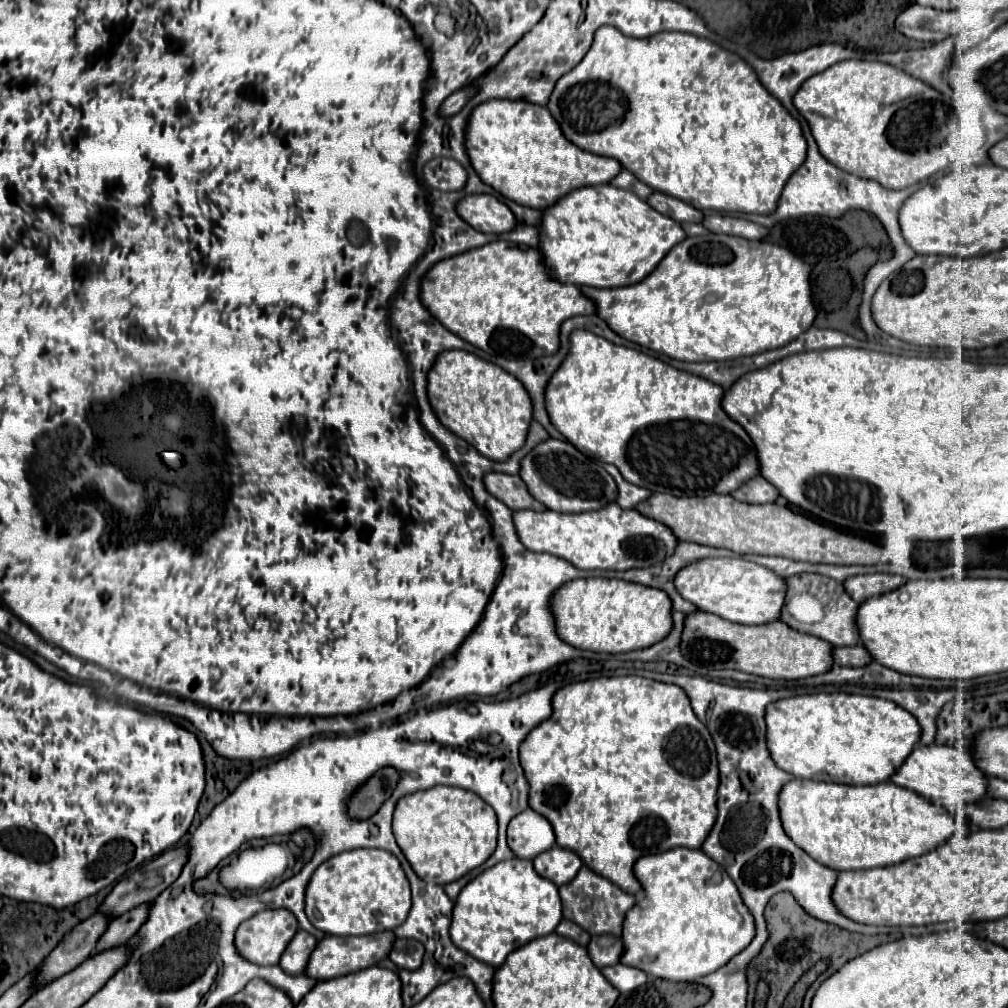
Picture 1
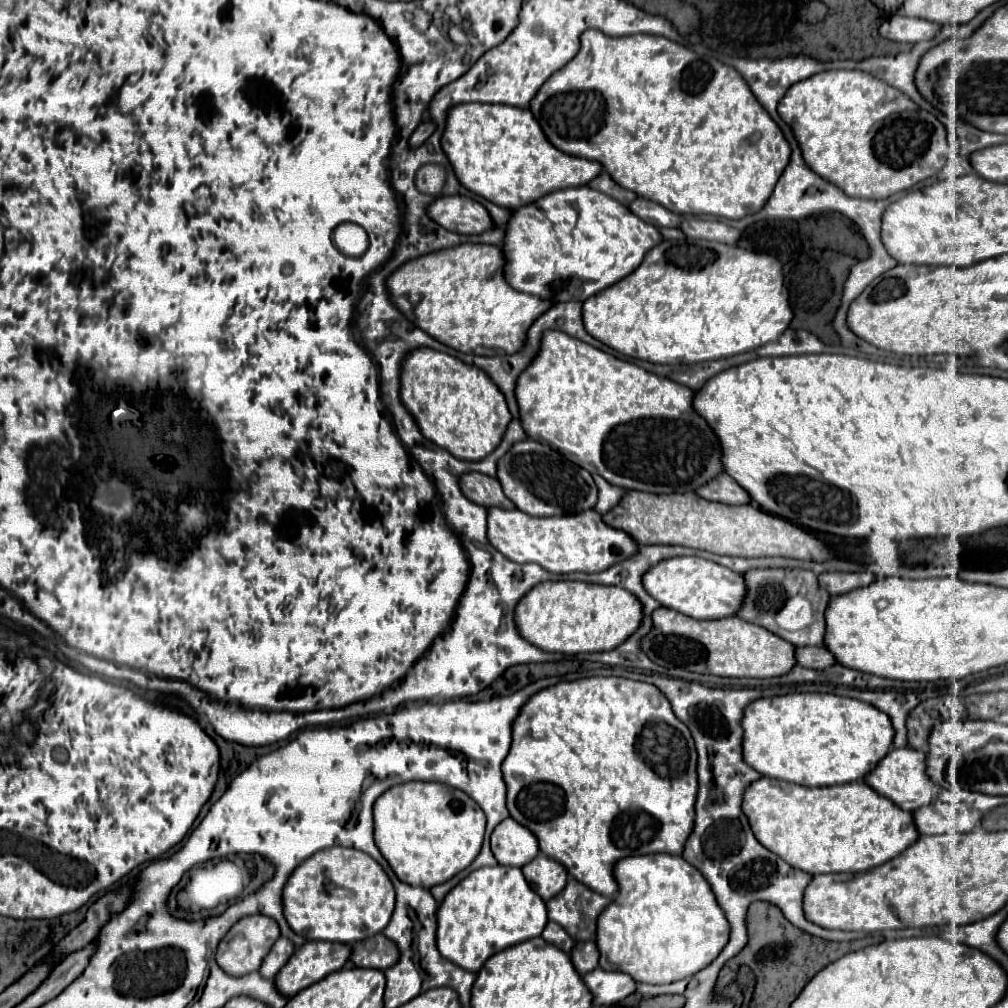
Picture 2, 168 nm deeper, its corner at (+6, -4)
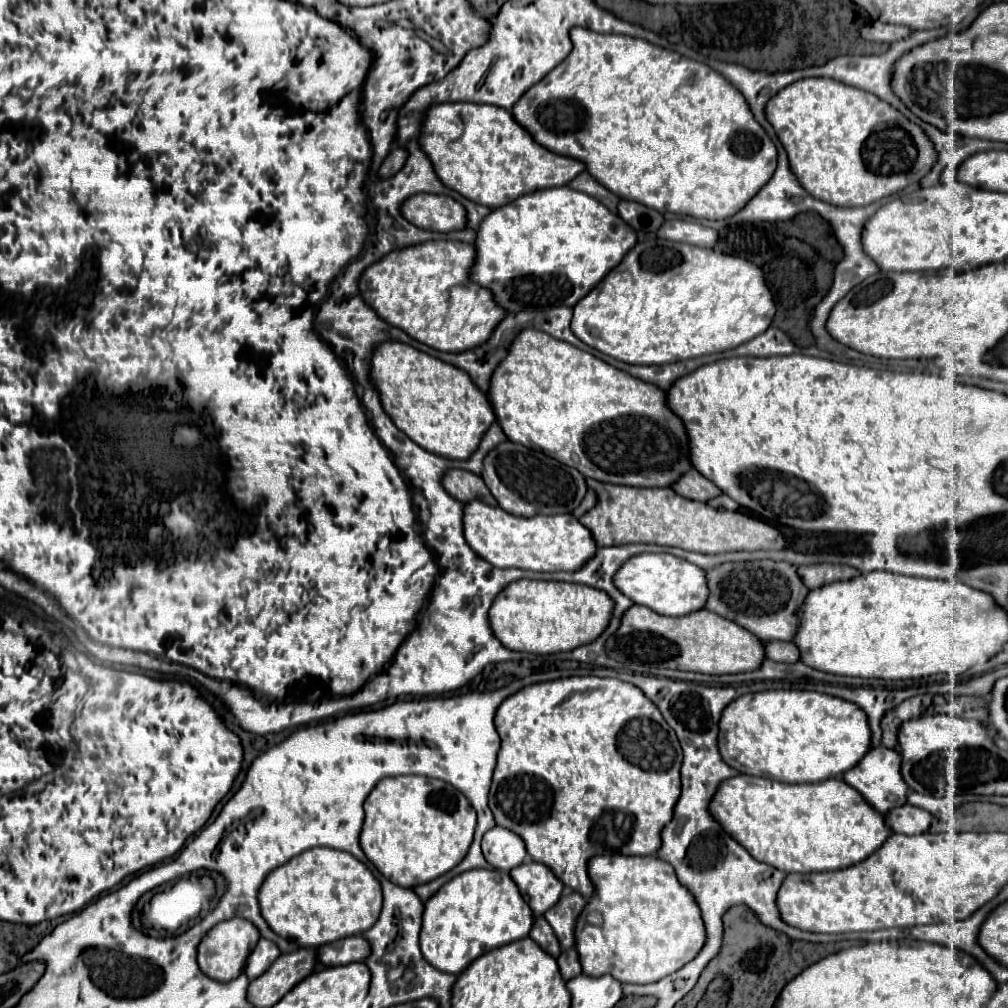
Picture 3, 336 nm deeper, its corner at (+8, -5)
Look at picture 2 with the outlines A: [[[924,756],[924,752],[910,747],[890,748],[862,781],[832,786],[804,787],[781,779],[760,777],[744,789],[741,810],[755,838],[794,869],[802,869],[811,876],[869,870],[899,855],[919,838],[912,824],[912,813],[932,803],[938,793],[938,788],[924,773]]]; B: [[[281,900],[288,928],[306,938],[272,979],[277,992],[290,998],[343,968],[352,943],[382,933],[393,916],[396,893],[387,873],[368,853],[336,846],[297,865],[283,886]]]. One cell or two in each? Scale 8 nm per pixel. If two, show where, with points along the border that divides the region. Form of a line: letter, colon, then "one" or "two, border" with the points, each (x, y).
A: two, border (861, 781), (882, 796), (888, 798), (901, 809), (911, 813)
B: two, border (306, 940), (329, 940), (350, 945)

